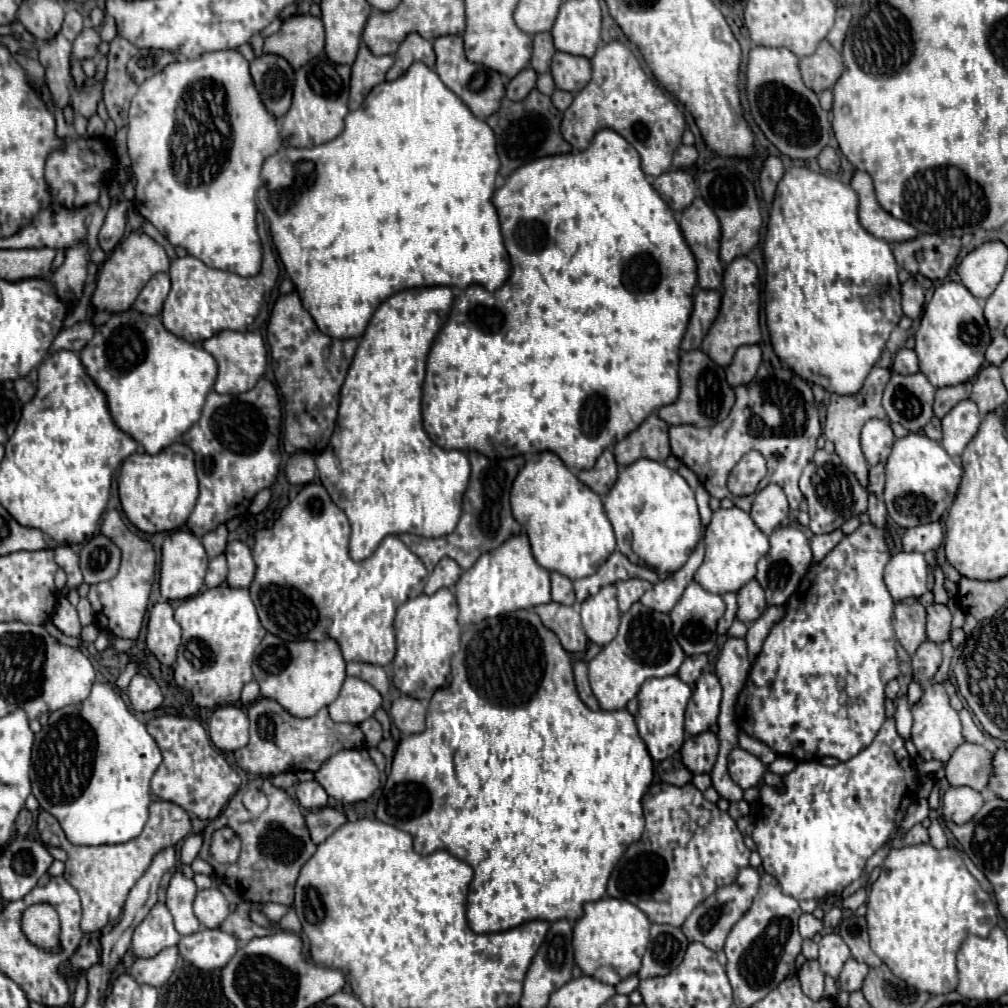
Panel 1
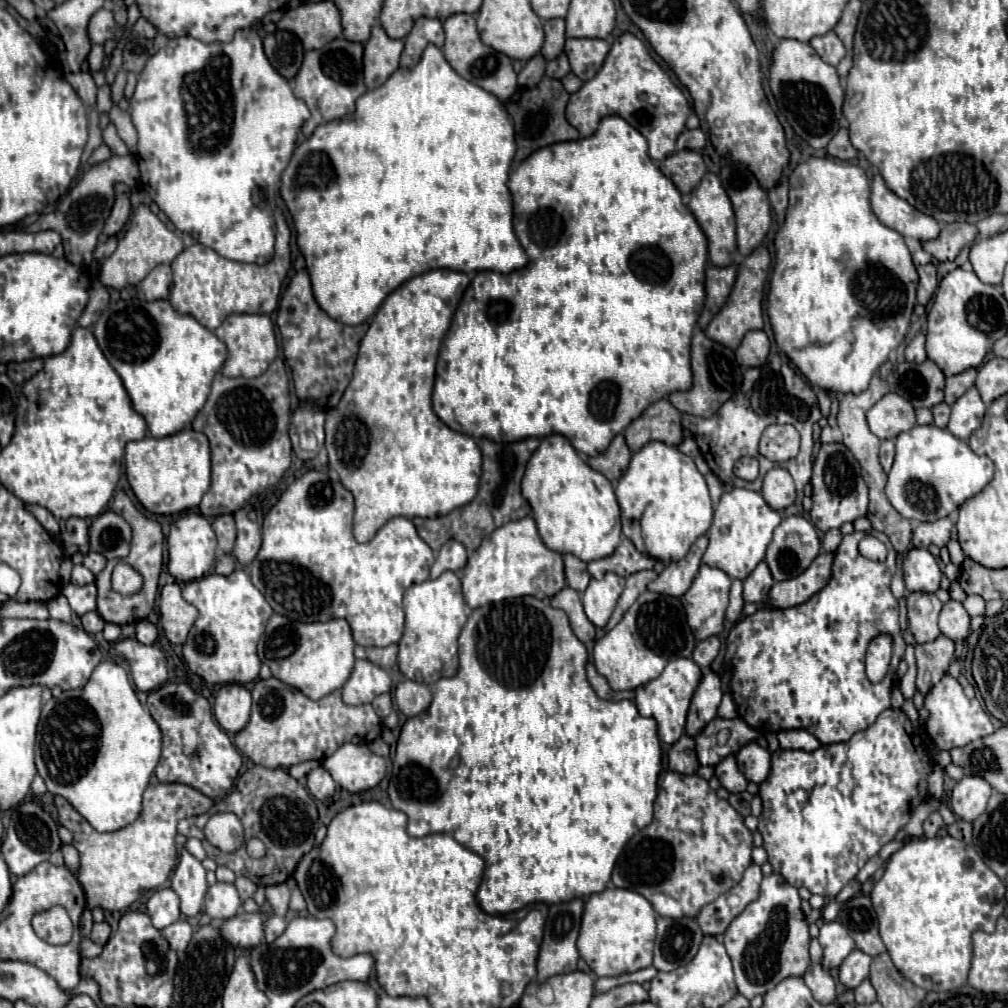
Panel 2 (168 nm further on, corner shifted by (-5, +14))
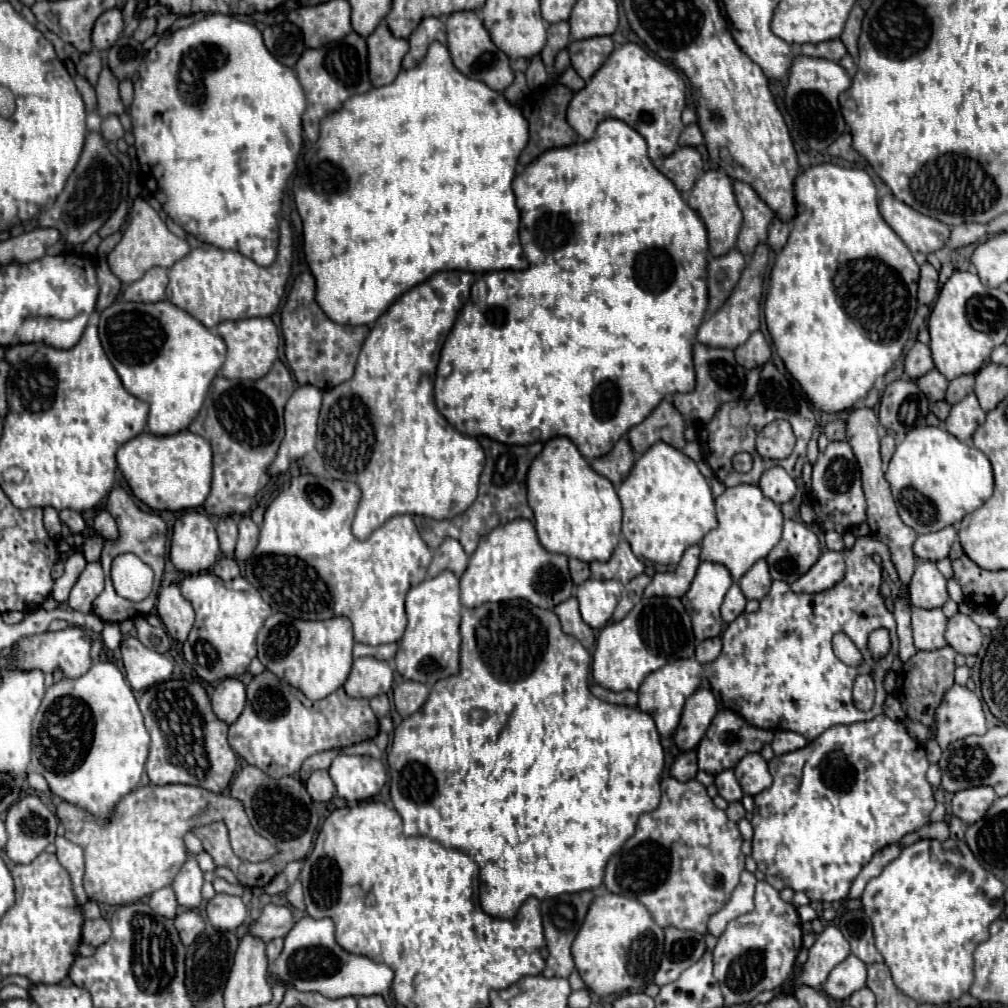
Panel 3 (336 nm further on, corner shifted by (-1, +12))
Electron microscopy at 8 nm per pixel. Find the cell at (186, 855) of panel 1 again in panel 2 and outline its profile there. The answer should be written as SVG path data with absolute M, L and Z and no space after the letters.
M183 850L179 856L179 864L171 876L171 888L181 898L181 912L185 916L199 914L209 886L205 880L203 864L187 850Z

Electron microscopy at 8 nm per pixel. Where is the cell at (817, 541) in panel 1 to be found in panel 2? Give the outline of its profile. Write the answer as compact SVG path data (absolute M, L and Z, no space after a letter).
M829 530L825 536L823 536L823 550L825 552L835 552L839 542L841 542L843 534L839 530Z

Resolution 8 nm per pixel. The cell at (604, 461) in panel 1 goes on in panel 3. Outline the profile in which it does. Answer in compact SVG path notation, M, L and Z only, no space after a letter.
M621 438L607 456L595 458L591 462L591 468L617 486L627 478L627 474L633 466L633 460L635 460L635 456L633 456L633 450L631 450L629 442L625 438Z

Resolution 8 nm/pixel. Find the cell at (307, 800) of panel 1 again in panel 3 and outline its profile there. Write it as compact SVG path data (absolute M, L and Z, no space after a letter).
M327 770L313 772L309 776L309 780L305 782L305 786L307 786L307 792L311 794L311 798L317 800L317 802L331 800L331 796L335 792L335 784L333 784L333 780L331 780L331 776L329 776Z

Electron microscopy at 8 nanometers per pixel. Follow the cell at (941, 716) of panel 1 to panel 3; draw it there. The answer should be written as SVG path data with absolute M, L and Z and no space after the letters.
M953 684L947 690L947 696L943 696L943 704L939 704L935 712L933 734L937 744L945 750L955 740L981 736L985 732L987 724L981 700L965 686Z

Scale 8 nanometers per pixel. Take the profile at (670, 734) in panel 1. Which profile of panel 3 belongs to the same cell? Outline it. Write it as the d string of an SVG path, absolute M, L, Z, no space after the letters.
M695 658L675 660L671 664L665 664L657 672L651 672L651 676L647 676L647 680L643 680L641 688L637 690L639 710L647 712L655 720L657 730L663 738L673 736L673 732L681 720L683 704L699 688L699 682L701 682L701 664Z

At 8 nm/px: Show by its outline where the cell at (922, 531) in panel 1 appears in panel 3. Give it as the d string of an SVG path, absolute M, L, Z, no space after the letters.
M953 526L941 528L939 532L921 534L921 536L917 536L917 540L913 544L913 552L915 552L915 556L919 556L923 560L939 562L939 560L947 558L949 548L955 538L957 538L957 532Z

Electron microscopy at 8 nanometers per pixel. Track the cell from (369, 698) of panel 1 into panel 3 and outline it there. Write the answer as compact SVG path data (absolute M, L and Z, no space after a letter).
M365 656L353 662L351 674L345 682L345 692L351 698L373 698L379 694L387 694L393 684L393 670L387 662Z

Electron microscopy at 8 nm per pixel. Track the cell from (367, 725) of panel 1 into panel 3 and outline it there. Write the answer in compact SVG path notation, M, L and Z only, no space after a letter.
M385 694L371 698L369 704L371 704L371 710L377 714L377 718L383 718L383 716L389 714L389 700L387 700Z

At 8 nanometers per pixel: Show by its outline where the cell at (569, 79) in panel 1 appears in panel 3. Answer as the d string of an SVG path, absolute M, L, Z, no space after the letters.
M609 36L599 38L587 38L587 40L575 40L567 46L571 54L571 66L575 72L589 82L591 76L599 70L599 66L607 60L607 56L613 52L613 40Z

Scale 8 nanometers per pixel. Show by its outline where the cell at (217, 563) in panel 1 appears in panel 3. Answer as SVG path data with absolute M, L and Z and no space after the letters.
M221 558L215 566L213 566L213 574L217 574L221 580L233 580L235 576L239 576L239 566L235 560L231 558Z

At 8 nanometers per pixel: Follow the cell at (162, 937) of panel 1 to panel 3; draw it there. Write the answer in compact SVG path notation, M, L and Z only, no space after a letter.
M165 886L157 892L153 892L149 898L149 904L157 916L171 916L173 918L177 914L177 900L175 900L175 892L171 890L171 886Z

